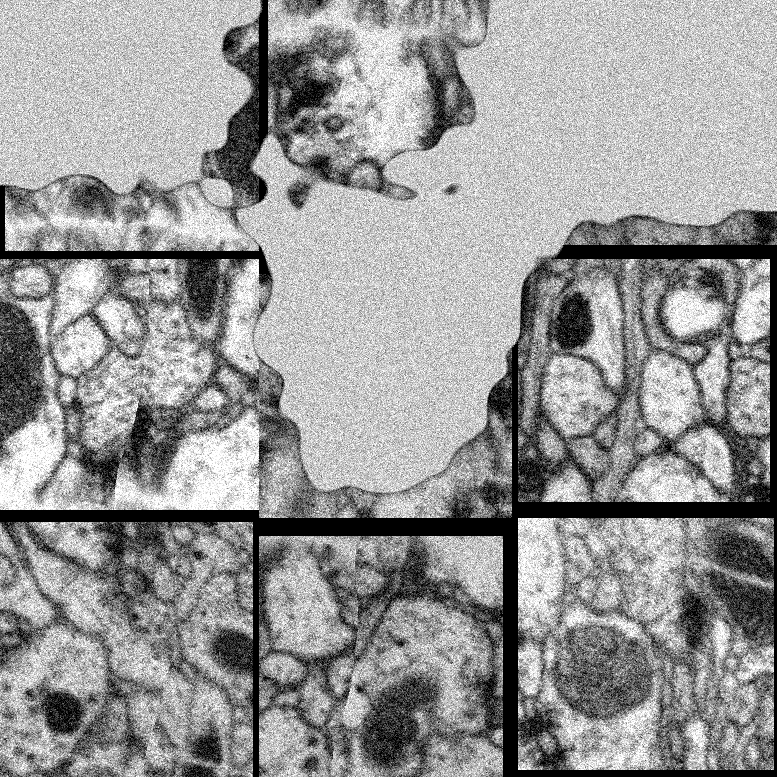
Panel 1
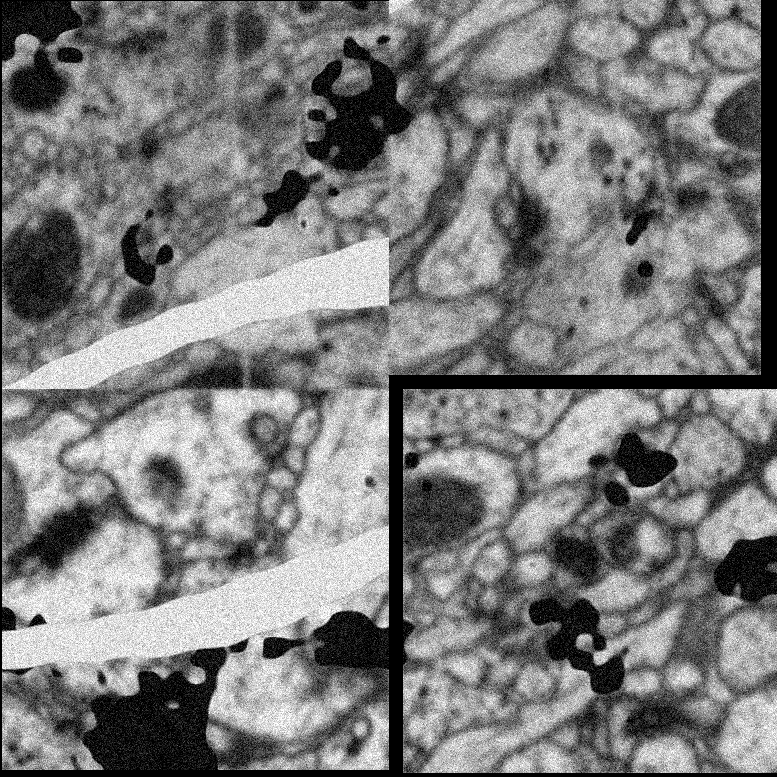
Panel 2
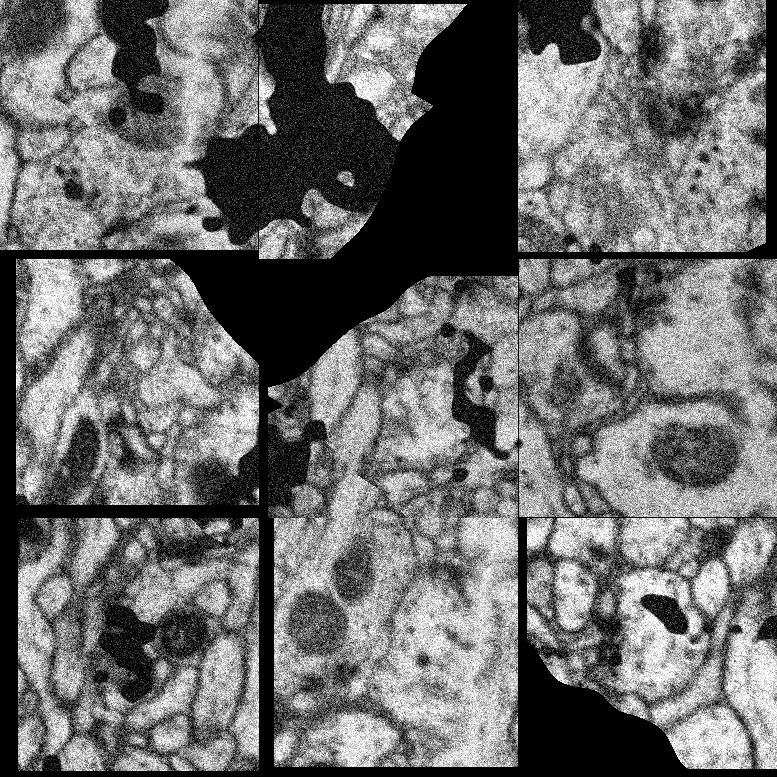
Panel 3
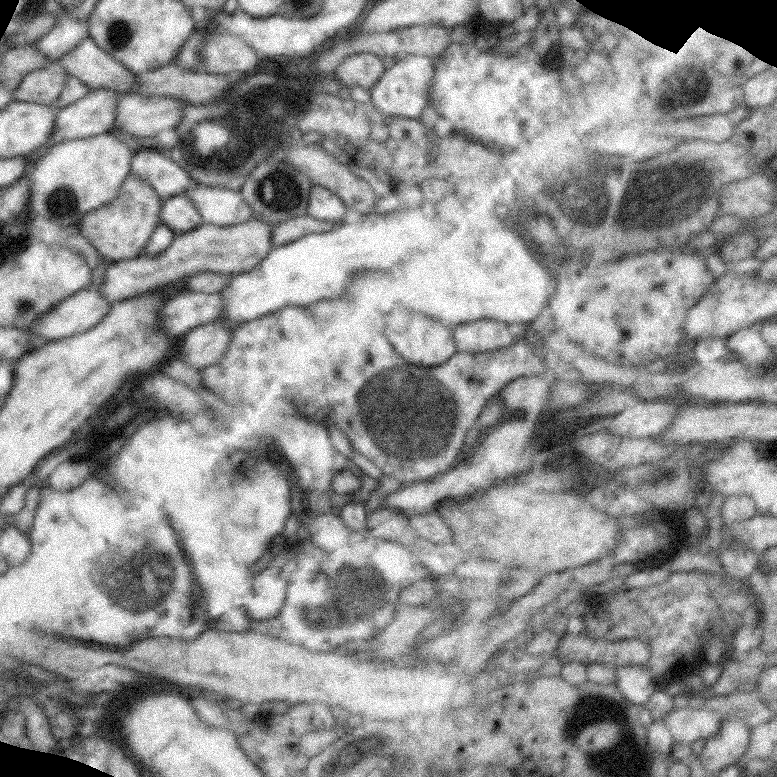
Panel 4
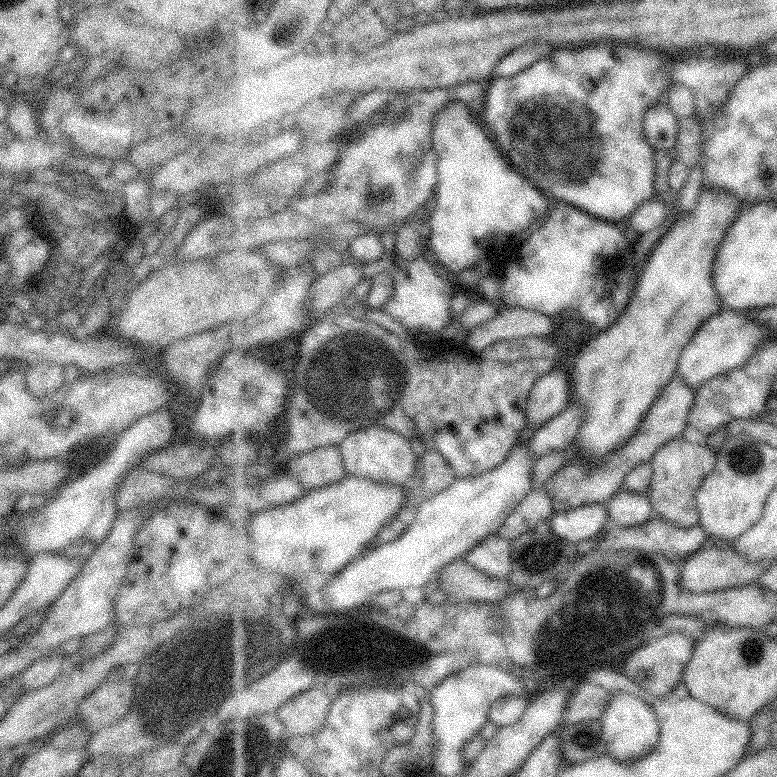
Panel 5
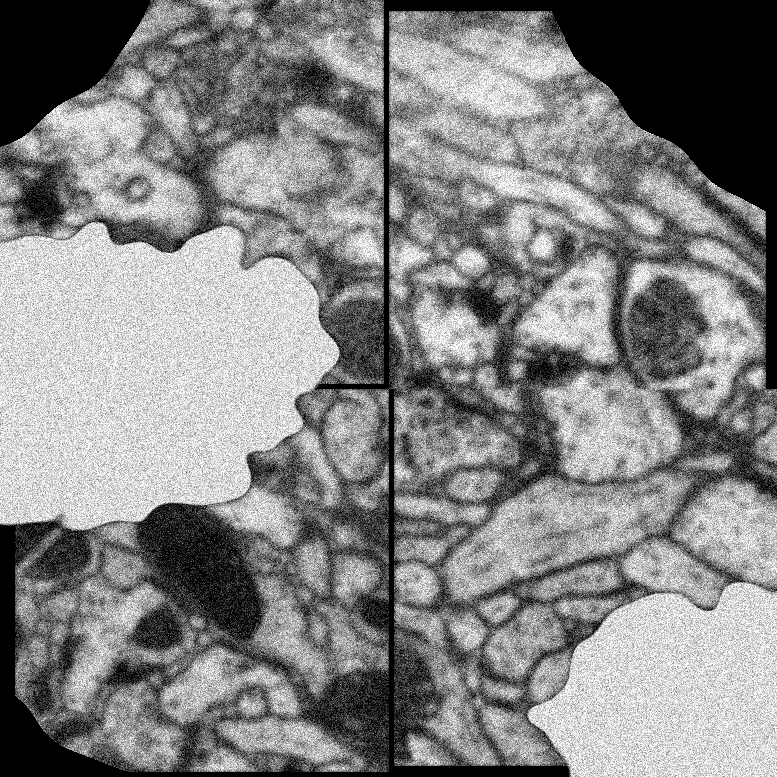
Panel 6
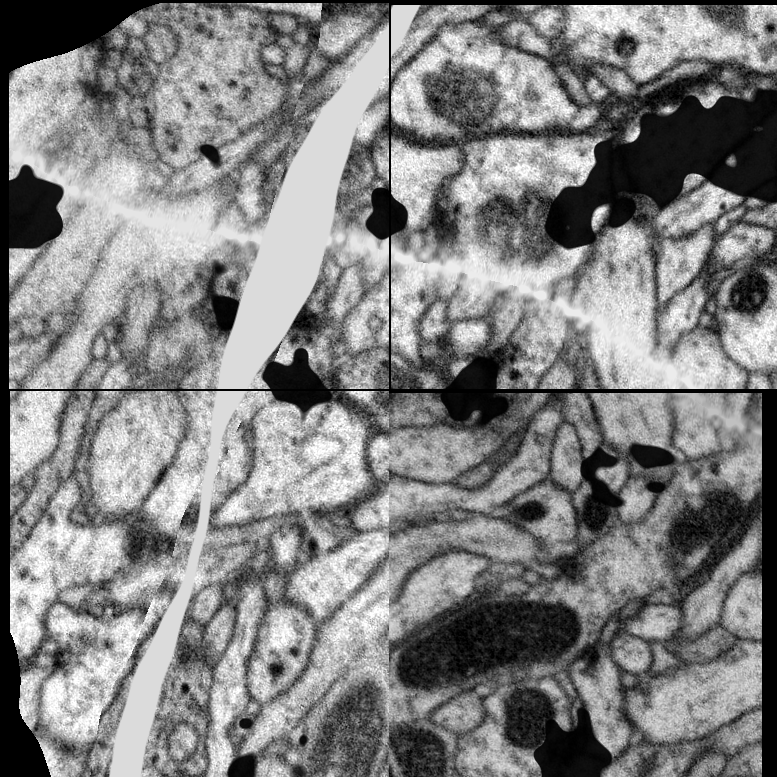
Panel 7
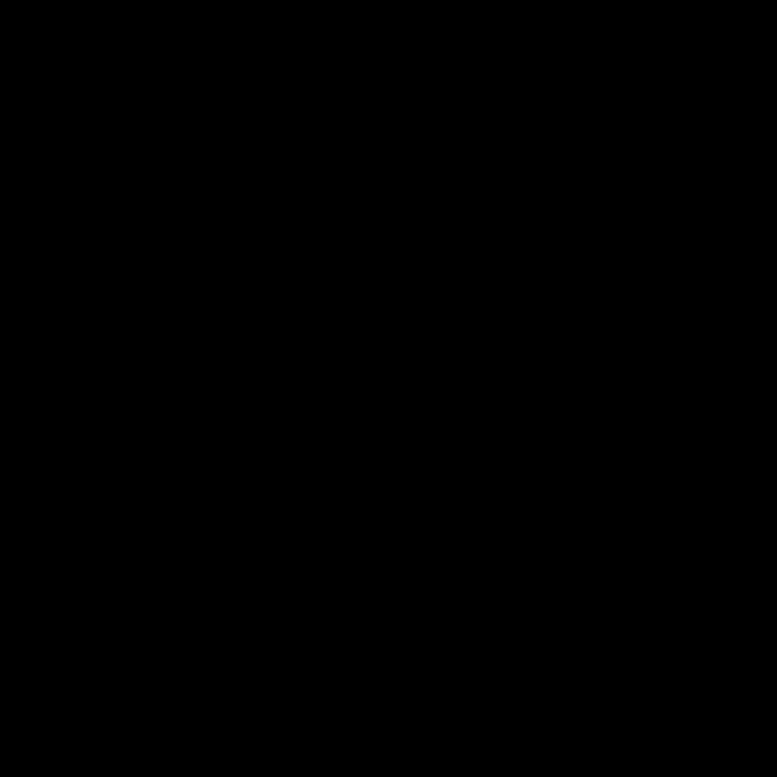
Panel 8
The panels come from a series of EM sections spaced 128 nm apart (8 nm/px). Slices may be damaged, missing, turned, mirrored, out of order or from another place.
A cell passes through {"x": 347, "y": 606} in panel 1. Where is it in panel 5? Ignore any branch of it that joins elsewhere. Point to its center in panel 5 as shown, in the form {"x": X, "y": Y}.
{"x": 551, "y": 395}

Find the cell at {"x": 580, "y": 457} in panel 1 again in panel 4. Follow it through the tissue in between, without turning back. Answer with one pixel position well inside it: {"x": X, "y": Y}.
{"x": 40, "y": 85}

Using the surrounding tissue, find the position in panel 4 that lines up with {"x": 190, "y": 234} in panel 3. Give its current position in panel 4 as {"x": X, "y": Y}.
{"x": 321, "y": 476}

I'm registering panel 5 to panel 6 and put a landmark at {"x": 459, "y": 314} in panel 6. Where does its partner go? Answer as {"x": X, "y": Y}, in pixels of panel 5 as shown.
{"x": 396, "y": 278}

